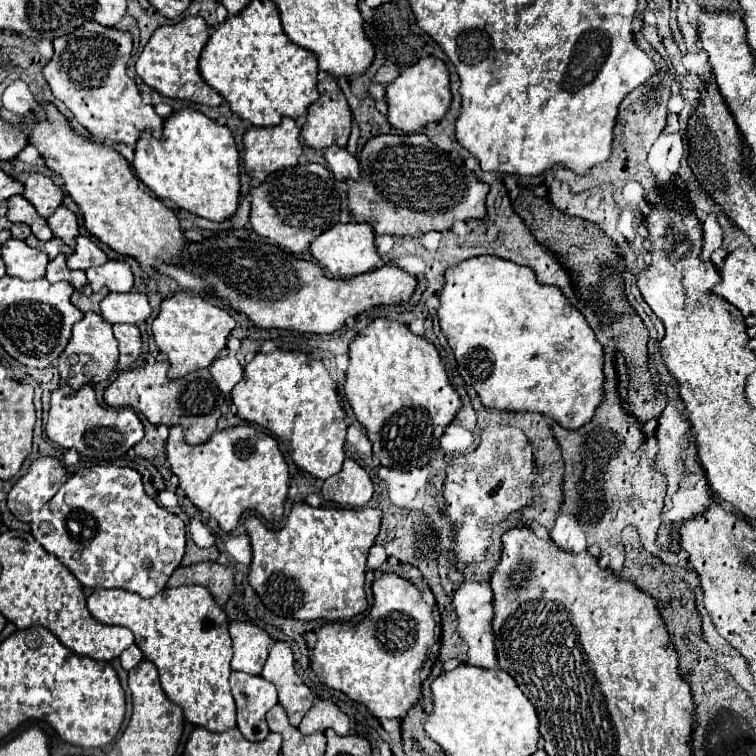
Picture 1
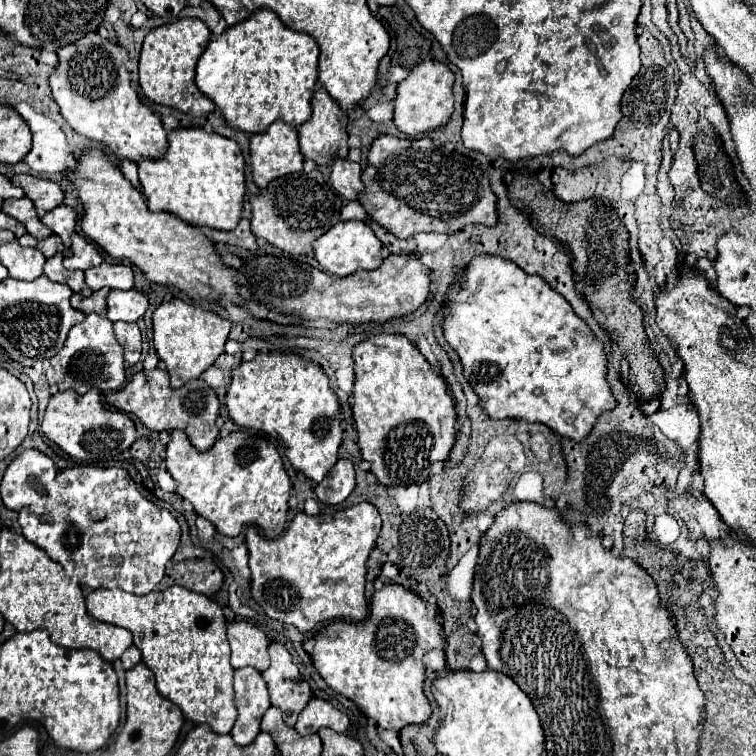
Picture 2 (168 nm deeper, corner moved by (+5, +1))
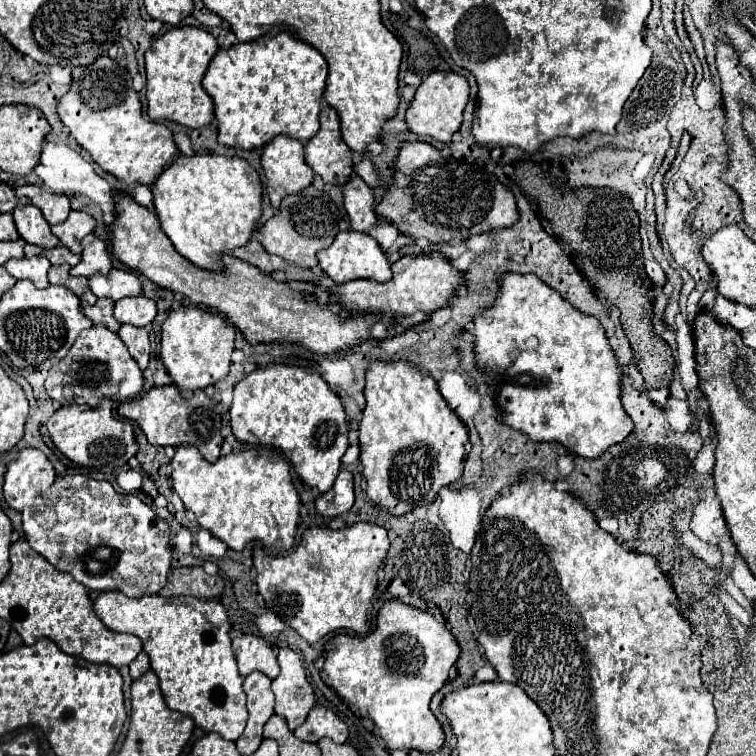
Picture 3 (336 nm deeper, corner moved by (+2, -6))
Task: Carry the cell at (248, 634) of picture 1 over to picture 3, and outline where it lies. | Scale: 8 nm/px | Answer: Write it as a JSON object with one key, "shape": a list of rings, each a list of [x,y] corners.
{"shape":[[[242,635],[232,641],[232,651],[238,661],[238,671],[242,677],[260,671],[268,675],[270,679],[278,677],[280,667],[276,661],[276,655],[266,645],[266,641],[258,635]]]}

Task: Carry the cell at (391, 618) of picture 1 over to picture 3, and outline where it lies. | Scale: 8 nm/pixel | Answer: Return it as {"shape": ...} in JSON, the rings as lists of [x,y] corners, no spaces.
{"shape":[[[386,601],[378,611],[378,625],[364,637],[352,637],[346,633],[336,635],[328,645],[328,661],[324,671],[328,673],[332,689],[348,705],[350,711],[368,715],[376,725],[376,735],[382,737],[388,749],[416,749],[422,753],[438,753],[444,747],[444,731],[440,721],[430,711],[430,699],[448,679],[450,667],[458,661],[460,647],[446,625],[438,623],[430,613],[404,605],[402,601]]]}

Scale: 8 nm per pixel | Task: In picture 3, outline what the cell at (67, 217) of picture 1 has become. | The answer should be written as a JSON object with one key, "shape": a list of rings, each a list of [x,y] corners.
{"shape":[[[70,211],[68,219],[64,223],[58,223],[52,227],[52,233],[60,239],[62,245],[66,245],[72,253],[82,253],[80,241],[92,233],[96,227],[94,217],[80,211]]]}

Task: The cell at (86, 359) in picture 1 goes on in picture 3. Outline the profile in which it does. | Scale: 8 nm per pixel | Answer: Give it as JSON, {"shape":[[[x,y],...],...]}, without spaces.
{"shape":[[[94,325],[92,329],[82,331],[72,349],[68,351],[68,355],[50,369],[50,375],[46,379],[46,393],[62,407],[66,405],[96,407],[100,399],[108,397],[112,401],[136,399],[142,391],[142,385],[144,385],[142,369],[132,359],[122,339],[108,327]]]}

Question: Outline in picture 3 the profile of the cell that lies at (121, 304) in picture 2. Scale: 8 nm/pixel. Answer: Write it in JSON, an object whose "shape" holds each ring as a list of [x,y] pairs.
{"shape":[[[144,295],[138,297],[124,297],[116,301],[114,307],[114,317],[120,323],[130,323],[136,327],[150,325],[156,317],[156,303]]]}

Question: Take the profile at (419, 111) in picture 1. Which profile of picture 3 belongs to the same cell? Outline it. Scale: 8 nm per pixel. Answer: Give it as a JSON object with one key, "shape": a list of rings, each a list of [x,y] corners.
{"shape":[[[434,71],[430,73],[422,85],[418,87],[414,101],[410,103],[406,111],[406,123],[408,129],[416,135],[430,135],[436,141],[450,143],[452,135],[460,129],[462,125],[462,111],[468,103],[470,97],[470,85],[468,79],[454,73],[454,71]]]}

